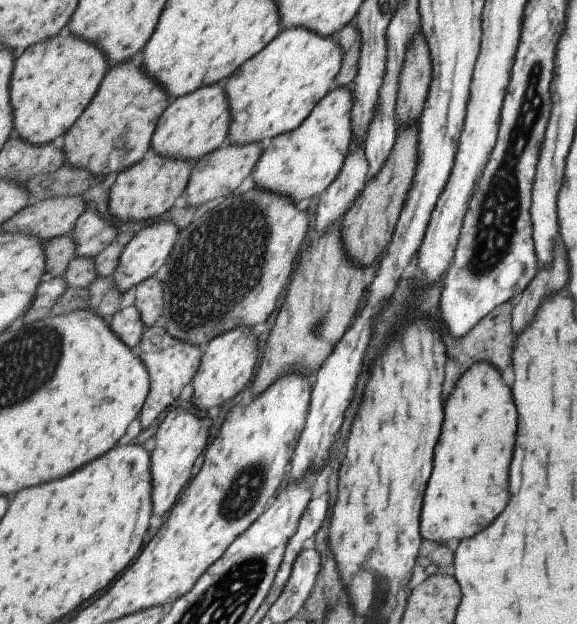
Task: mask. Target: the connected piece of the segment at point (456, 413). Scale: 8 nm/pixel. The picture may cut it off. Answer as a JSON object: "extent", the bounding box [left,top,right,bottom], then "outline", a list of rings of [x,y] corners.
{"extent":[419,361,515,543],"outline":[[[477,361],[453,385],[443,405],[433,469],[421,503],[419,535],[435,543],[459,541],[481,531],[507,501],[507,471],[515,441],[515,405],[499,371]]]}

